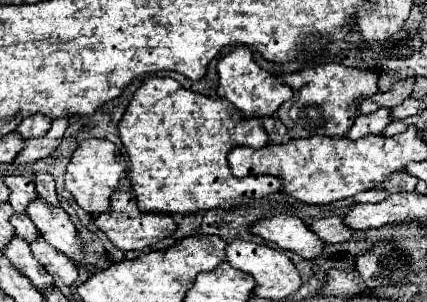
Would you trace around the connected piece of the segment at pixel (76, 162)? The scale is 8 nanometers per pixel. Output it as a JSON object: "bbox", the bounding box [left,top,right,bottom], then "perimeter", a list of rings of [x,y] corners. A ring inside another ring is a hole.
{"bbox":[66,139,127,215],"perimeter":[[[86,139],[74,151],[66,169],[66,189],[74,201],[90,215],[104,213],[110,207],[110,195],[116,191],[120,179],[127,174],[127,162],[114,143],[106,139]]]}

